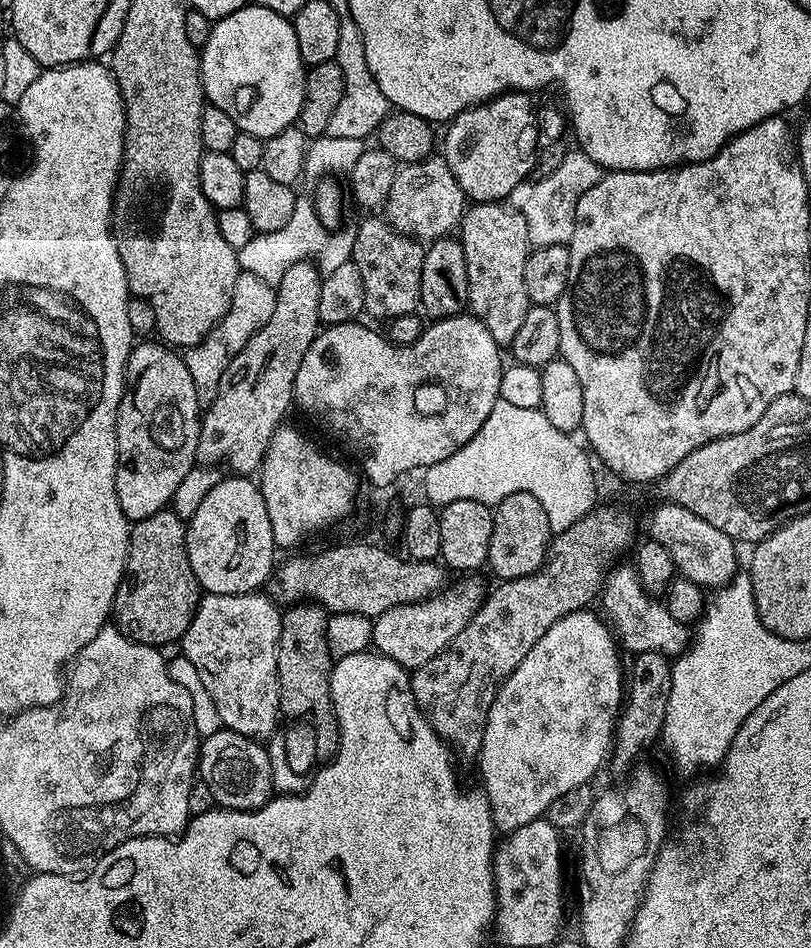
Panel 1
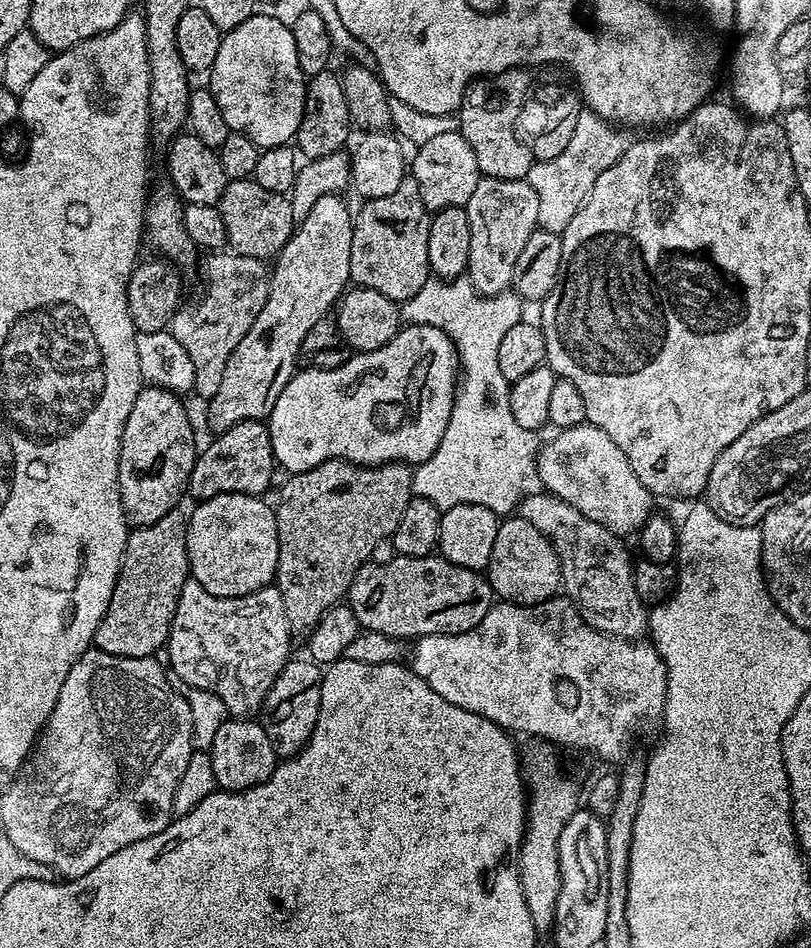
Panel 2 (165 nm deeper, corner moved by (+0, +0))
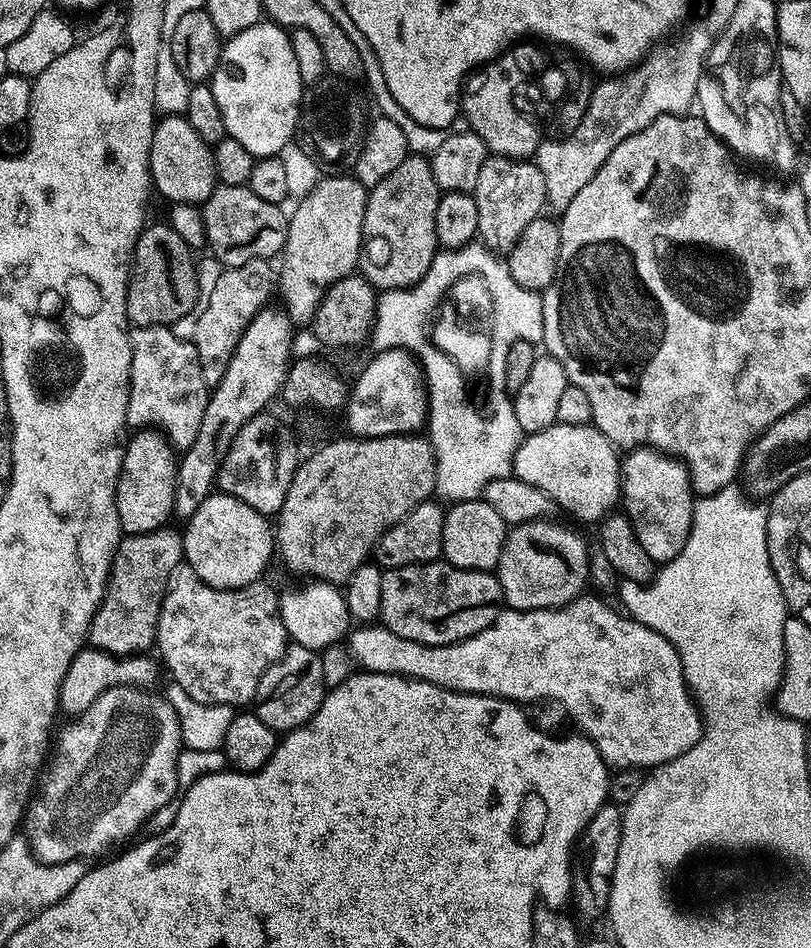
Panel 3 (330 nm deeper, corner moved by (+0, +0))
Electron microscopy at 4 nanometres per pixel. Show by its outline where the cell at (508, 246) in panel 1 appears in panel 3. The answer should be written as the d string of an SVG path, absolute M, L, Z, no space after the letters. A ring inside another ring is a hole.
M489 155L482 162L474 189L478 202L478 236L497 254L507 254L522 238L522 230L530 226L545 211L548 204L546 178L531 159L512 160L508 156Z

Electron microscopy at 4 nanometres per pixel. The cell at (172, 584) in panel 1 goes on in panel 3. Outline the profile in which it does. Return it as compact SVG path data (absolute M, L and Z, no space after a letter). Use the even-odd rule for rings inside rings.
M165 526L137 536L124 536L112 558L108 587L88 628L87 643L112 656L144 654L156 642L158 614L162 610L168 579L184 559L184 538L172 526Z

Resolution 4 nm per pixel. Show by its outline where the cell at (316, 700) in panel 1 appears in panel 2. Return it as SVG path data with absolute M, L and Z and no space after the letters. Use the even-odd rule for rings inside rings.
M327 460L314 470L298 472L287 477L280 505L275 505L278 526L278 566L274 586L282 594L286 618L294 626L300 624L311 630L326 610L341 603L348 595L348 587L361 564L373 559L372 551L394 534L402 513L412 501L413 469L406 464L351 464L349 460Z

